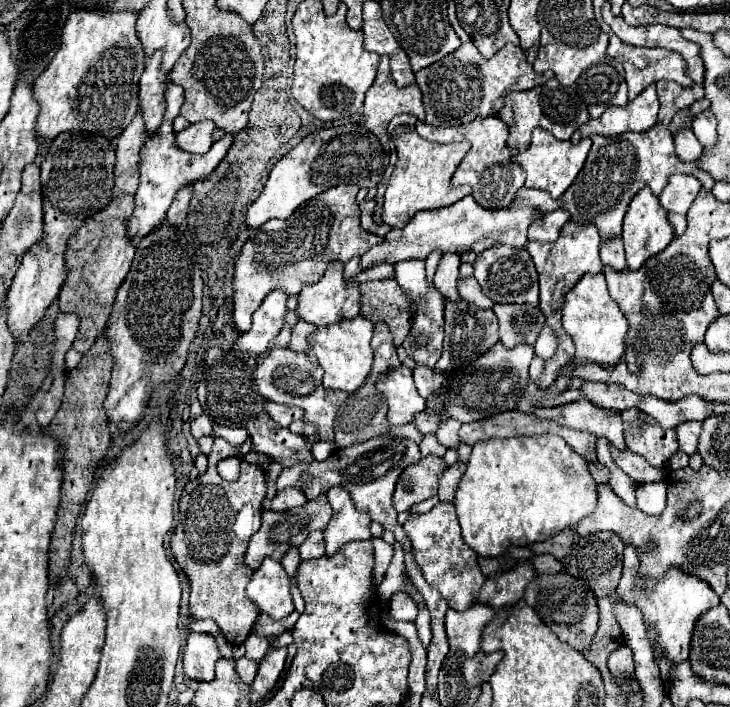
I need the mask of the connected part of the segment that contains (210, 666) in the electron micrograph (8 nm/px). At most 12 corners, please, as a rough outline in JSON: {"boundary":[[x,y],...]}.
{"boundary":[[188,634],[188,678],[214,680],[220,652],[210,634]]}

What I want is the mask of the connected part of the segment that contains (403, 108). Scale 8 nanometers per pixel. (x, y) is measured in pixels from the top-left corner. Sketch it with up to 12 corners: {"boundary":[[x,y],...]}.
{"boundary":[[388,56],[362,106],[364,126],[388,142],[398,114],[424,120],[416,84],[398,88]]}

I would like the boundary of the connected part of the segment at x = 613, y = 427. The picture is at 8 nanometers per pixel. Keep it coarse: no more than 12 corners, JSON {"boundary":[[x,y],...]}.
{"boundary":[[584,398],[536,408],[534,416],[604,436],[626,450],[620,412]]}

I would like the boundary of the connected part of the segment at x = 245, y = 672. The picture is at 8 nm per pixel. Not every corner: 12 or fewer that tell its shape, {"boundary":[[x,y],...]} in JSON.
{"boundary":[[248,658],[236,662],[236,672],[244,684],[252,684],[256,664]]}

